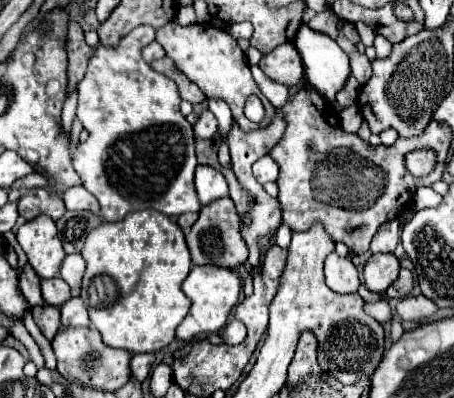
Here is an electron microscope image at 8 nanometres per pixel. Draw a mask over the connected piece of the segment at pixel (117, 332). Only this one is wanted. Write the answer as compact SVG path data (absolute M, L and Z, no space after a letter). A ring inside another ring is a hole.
M158 210L134 212L120 222L102 222L86 236L82 258L88 266L82 280L80 298L86 302L90 320L102 334L102 342L106 342L106 346L122 348L130 354L140 354L158 352L174 340L176 326L190 310L190 300L182 292L182 282L192 266L184 234L176 222Z

